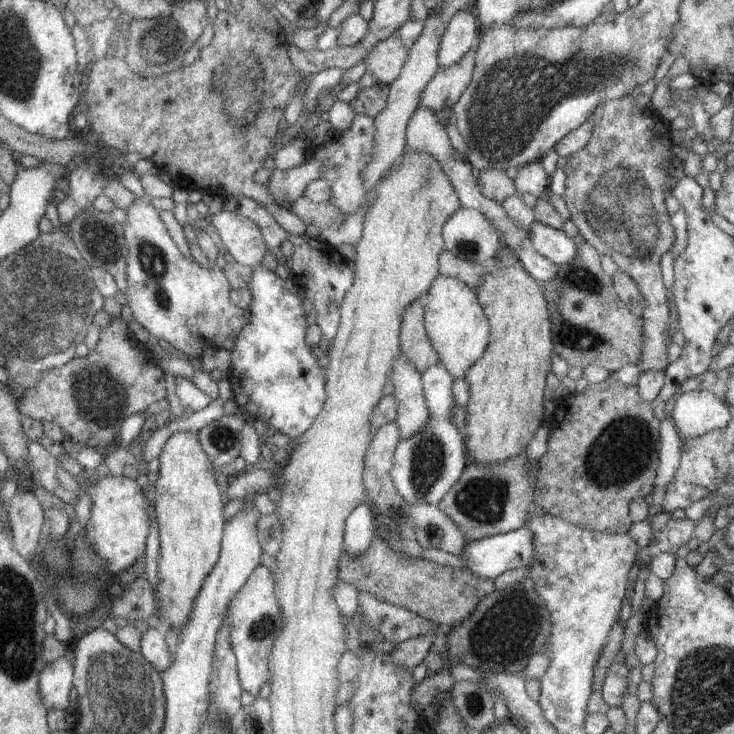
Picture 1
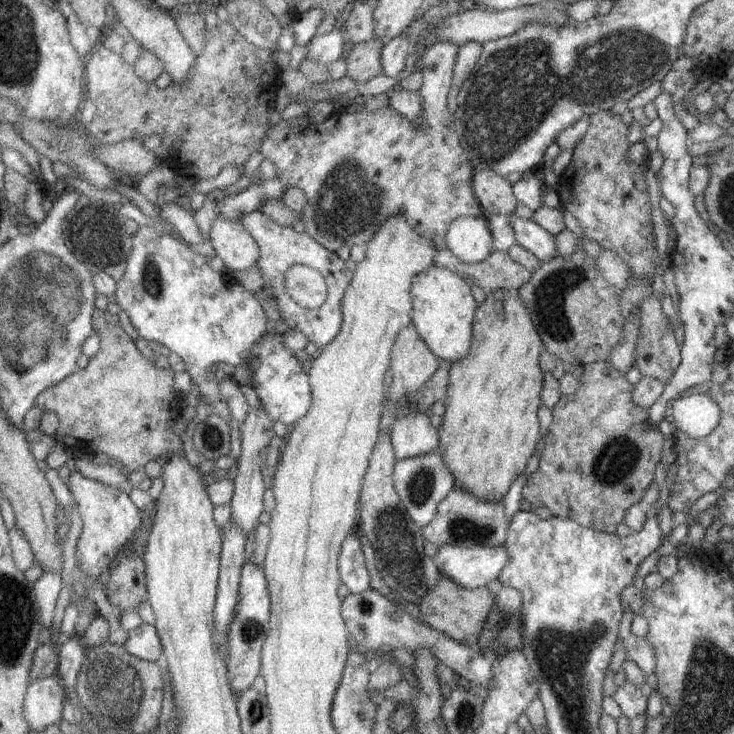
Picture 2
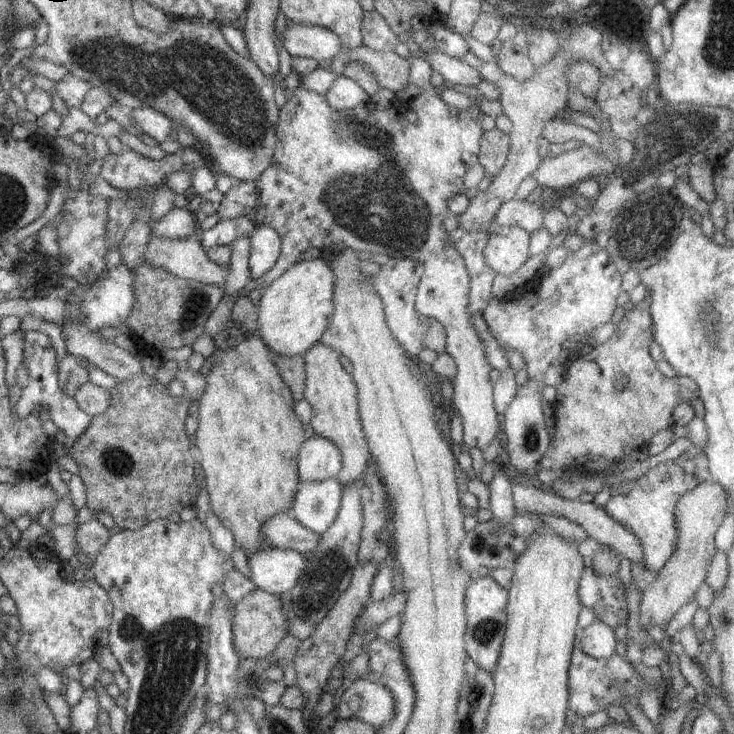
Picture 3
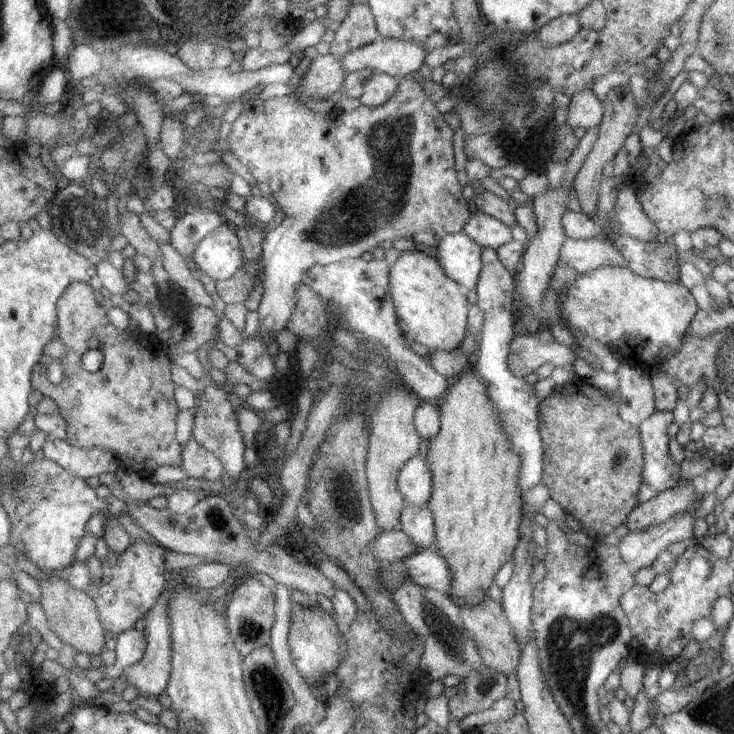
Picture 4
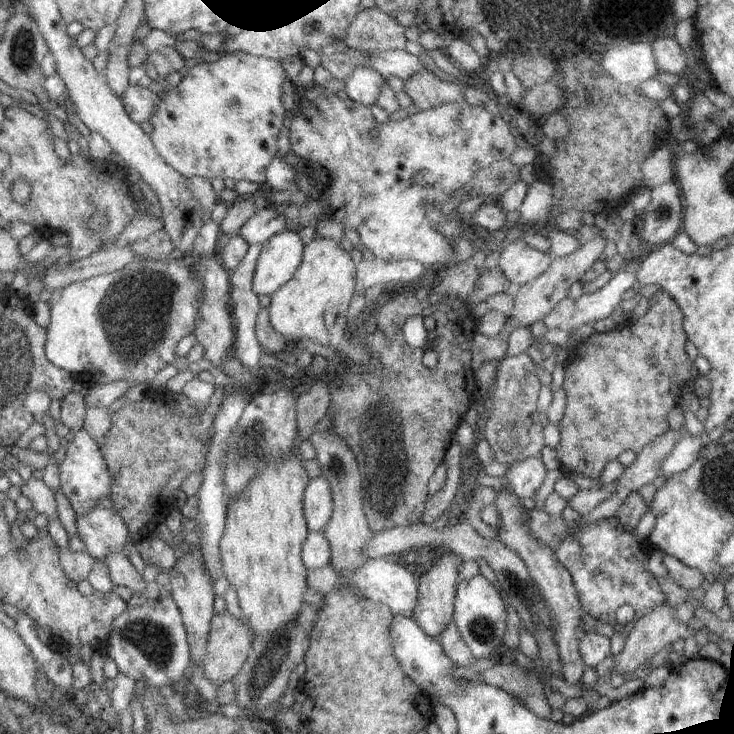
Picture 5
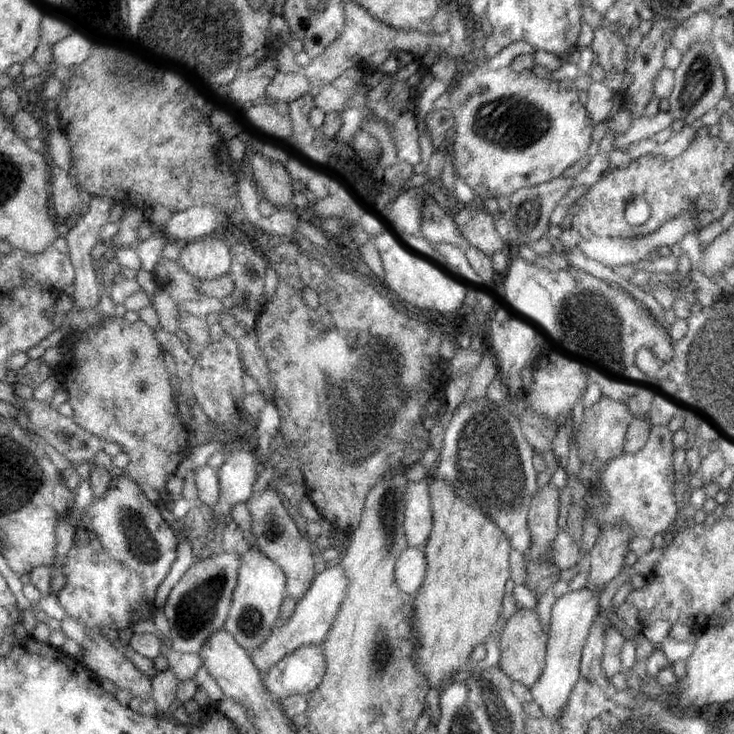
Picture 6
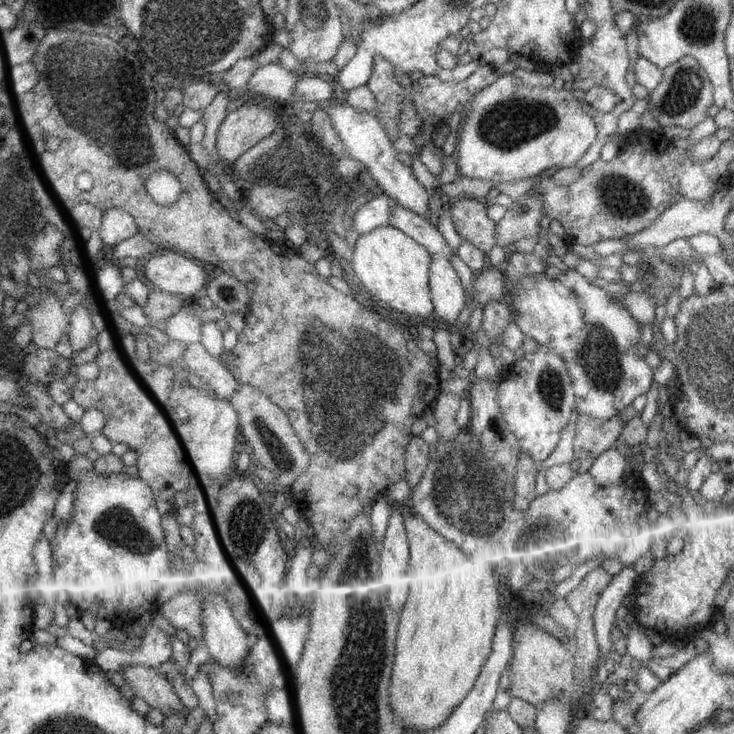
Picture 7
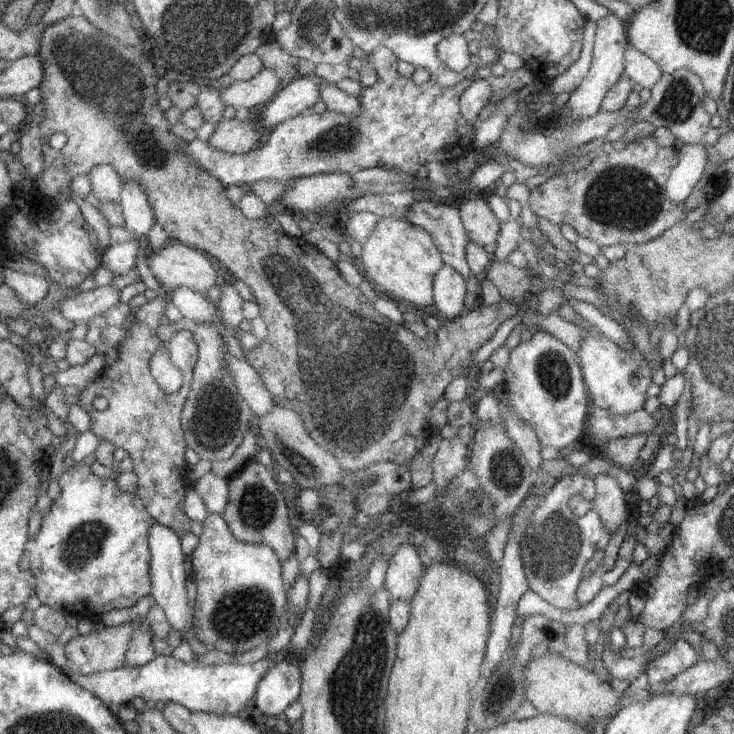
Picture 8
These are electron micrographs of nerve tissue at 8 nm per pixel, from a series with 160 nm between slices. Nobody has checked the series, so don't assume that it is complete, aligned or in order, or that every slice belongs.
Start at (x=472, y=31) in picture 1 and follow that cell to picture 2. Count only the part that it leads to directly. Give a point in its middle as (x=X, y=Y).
(x=356, y=169)

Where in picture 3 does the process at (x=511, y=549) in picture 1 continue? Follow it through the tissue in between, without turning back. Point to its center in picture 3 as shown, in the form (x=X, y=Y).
(x=277, y=571)

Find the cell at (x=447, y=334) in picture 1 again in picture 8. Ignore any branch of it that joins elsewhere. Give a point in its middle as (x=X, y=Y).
(x=398, y=258)

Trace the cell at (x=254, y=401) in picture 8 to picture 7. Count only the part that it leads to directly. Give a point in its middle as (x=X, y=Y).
(x=216, y=378)

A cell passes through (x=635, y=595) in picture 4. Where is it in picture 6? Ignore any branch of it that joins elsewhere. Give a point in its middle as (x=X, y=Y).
(x=703, y=567)

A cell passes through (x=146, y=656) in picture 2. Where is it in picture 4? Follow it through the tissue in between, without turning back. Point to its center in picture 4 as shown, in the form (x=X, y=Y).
(x=131, y=644)

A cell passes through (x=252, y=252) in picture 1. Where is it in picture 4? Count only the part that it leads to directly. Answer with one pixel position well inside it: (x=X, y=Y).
(x=218, y=255)

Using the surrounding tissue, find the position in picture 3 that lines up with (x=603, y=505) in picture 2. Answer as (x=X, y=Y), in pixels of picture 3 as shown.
(x=130, y=505)

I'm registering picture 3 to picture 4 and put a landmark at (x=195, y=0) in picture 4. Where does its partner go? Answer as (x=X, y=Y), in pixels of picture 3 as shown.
(x=538, y=0)

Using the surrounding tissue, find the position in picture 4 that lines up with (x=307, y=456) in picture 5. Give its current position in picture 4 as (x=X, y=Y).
(x=426, y=456)

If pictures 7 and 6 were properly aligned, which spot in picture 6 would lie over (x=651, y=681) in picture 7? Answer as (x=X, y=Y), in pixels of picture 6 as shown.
(x=655, y=672)

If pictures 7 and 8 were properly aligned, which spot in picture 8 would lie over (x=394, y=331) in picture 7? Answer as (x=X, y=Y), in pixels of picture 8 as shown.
(x=405, y=328)

